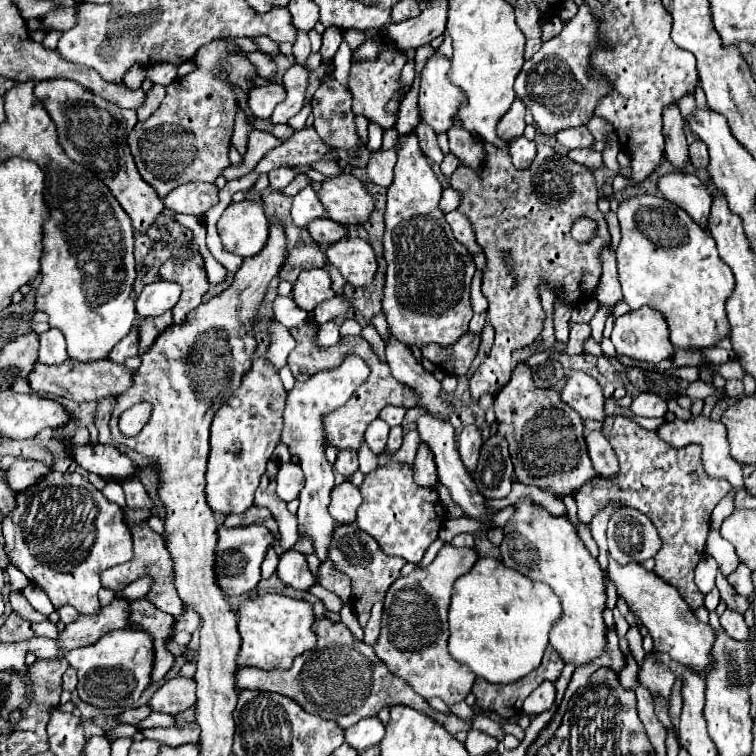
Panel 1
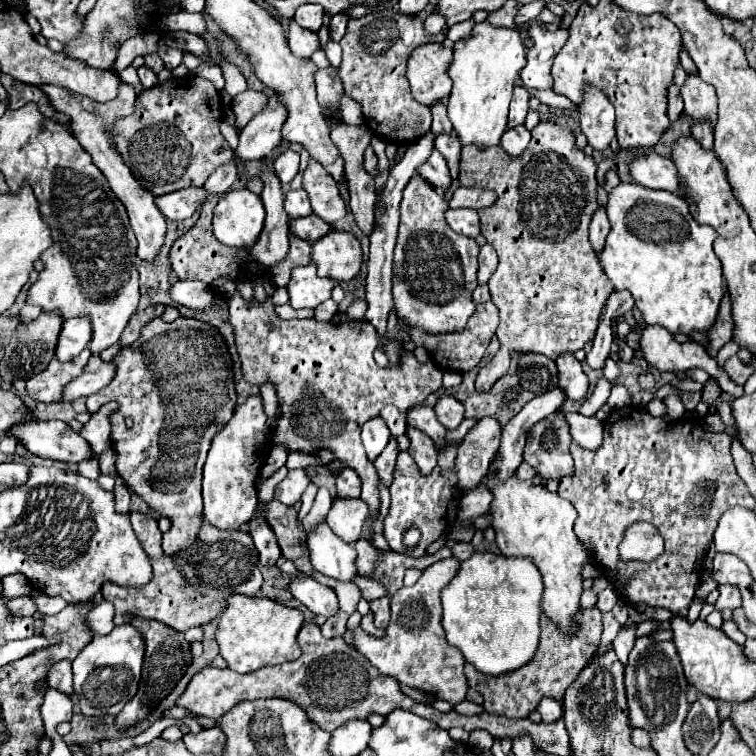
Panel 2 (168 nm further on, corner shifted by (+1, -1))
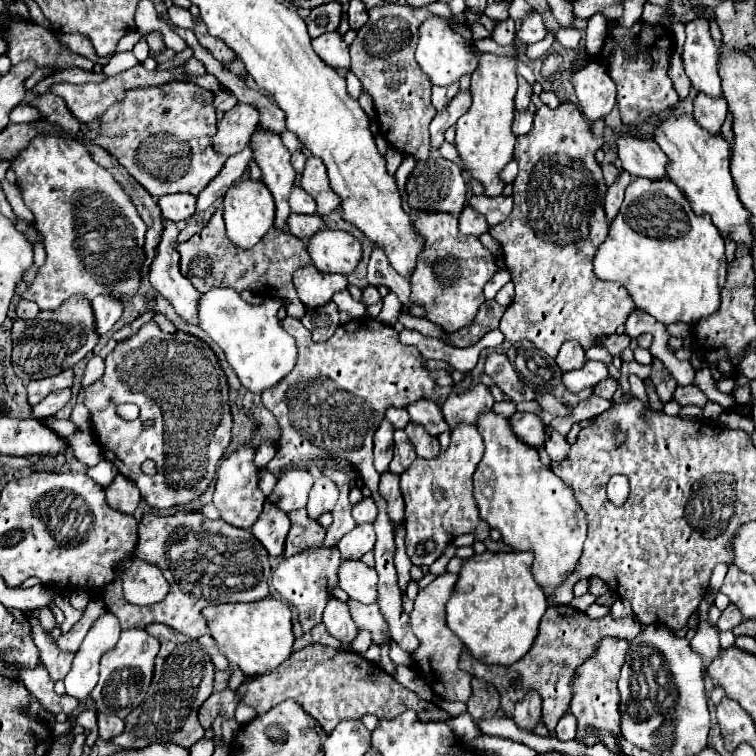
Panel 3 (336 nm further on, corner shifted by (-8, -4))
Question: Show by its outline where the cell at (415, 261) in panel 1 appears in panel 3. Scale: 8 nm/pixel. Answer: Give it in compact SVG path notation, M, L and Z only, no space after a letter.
M416 212L414 218L414 226L426 238L426 248L418 256L416 272L410 278L412 300L426 308L430 322L438 324L446 332L456 332L474 320L478 308L486 300L482 290L496 272L494 256L480 244L476 236L464 236L458 230L456 216Z

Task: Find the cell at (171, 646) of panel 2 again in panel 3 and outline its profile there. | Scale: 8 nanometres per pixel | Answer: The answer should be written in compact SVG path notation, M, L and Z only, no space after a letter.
M150 624L146 632L158 638L162 644L156 656L154 680L148 688L146 700L134 708L130 716L126 716L124 732L112 738L112 744L120 748L146 748L156 742L176 742L184 748L190 748L204 736L198 710L214 690L214 664L196 640L182 636L166 624Z

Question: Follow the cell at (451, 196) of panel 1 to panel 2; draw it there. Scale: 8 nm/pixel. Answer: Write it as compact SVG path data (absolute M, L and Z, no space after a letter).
M459 187L455 189L453 197L449 199L449 207L457 209L457 207L473 207L473 209L481 209L487 207L489 203L493 203L495 197L489 191L483 189L469 189L469 187Z

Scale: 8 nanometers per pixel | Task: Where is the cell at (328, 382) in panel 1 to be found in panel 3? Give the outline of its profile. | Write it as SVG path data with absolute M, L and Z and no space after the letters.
M348 560L342 562L338 578L340 578L340 588L352 600L358 600L362 604L378 602L378 592L376 592L378 576L374 568L368 568L364 562L358 560Z

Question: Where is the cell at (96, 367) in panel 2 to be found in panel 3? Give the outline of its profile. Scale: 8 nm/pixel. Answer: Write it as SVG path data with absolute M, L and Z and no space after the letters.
M62 390L62 392L52 392L50 396L46 396L42 402L38 402L36 406L32 406L32 416L36 420L54 416L62 406L66 406L70 402L70 390Z

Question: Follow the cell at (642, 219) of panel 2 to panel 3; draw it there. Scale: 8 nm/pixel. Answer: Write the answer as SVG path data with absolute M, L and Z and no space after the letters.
M666 176L660 180L634 178L626 188L626 198L606 240L598 246L594 254L594 274L600 280L620 282L634 298L636 308L648 312L662 324L684 322L696 324L698 320L714 314L720 304L720 290L726 280L726 256L724 240L718 228L712 224L710 216L694 214L688 200L682 196L678 186Z

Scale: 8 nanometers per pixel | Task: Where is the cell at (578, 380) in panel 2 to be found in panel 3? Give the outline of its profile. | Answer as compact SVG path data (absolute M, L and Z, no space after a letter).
M570 340L566 344L562 344L558 356L556 356L556 364L562 368L562 370L578 370L582 368L586 362L586 354L584 354L584 348Z

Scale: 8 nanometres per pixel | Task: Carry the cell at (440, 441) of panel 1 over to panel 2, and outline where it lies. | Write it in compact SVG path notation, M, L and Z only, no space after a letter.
M425 405L413 407L407 413L407 423L409 423L409 427L415 427L415 429L423 431L425 435L429 435L439 453L445 449L445 445L447 445L447 439L445 439L447 429L437 421L437 417L435 417L431 407L425 407Z

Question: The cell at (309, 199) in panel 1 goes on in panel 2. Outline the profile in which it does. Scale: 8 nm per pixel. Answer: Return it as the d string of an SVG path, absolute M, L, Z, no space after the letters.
M303 189L299 191L287 191L285 195L285 211L289 215L289 219L299 219L299 217L307 217L313 213L311 205L309 205L309 197Z

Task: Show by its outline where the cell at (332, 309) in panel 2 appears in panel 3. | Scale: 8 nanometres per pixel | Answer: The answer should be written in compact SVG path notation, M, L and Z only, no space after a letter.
M328 302L320 308L308 308L302 318L302 324L310 330L314 342L328 340L336 332L336 328L340 326L336 304Z

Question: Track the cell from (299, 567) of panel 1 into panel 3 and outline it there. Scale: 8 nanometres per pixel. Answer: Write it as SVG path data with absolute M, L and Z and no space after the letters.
M336 598L330 600L330 606L326 606L326 610L324 610L324 626L334 638L338 638L344 644L350 644L358 632L354 620L350 618L348 604L344 604Z

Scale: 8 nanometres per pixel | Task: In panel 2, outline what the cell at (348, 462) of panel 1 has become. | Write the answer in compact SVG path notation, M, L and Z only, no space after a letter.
M349 467L337 471L337 495L341 497L359 497L361 495L361 479Z

